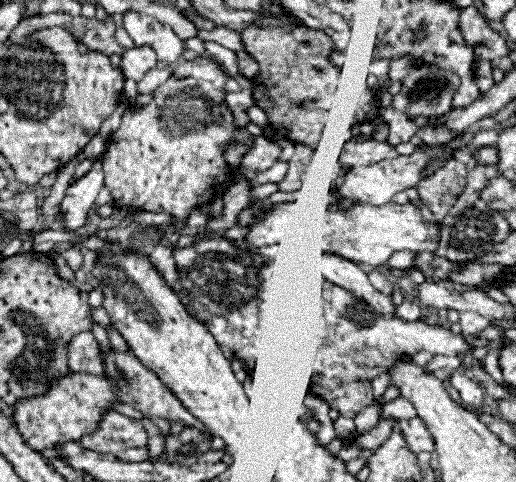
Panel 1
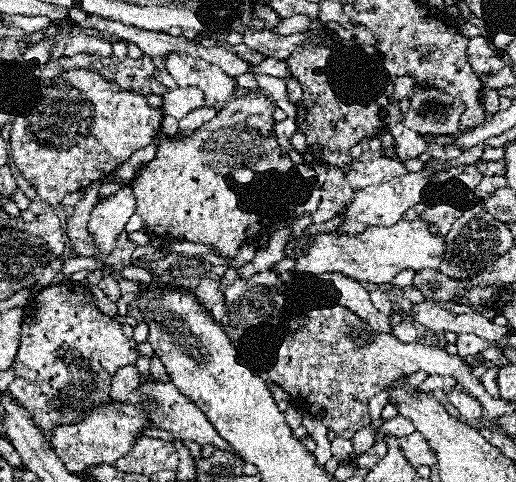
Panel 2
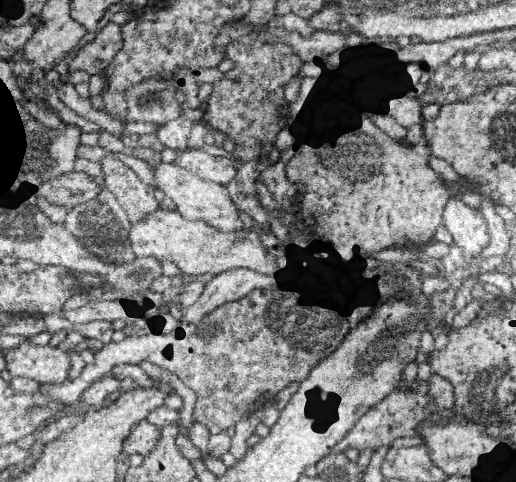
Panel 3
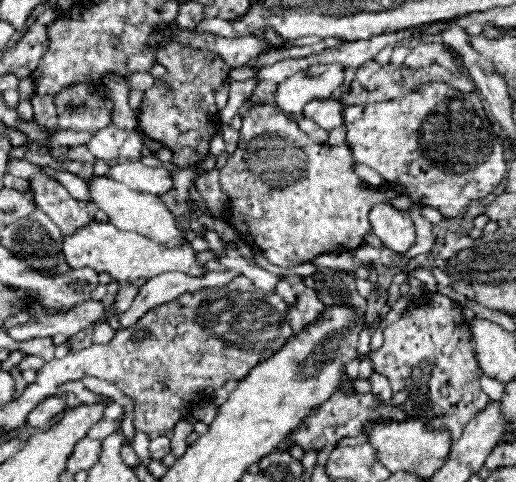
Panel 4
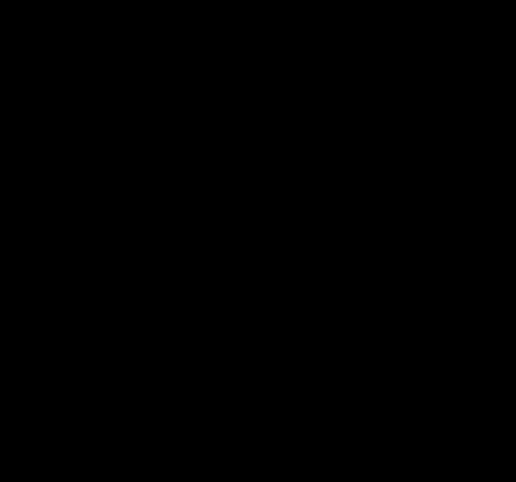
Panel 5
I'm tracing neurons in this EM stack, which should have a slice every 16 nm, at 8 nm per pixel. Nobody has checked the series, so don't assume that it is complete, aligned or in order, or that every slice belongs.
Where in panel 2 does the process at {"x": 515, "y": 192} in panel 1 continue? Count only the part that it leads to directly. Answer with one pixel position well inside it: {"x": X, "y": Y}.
{"x": 506, "y": 205}

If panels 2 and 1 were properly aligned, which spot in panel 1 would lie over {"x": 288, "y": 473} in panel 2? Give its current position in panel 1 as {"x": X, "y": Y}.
{"x": 288, "y": 451}

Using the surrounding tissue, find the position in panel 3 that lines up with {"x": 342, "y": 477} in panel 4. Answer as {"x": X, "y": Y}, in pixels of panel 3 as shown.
{"x": 396, "y": 477}

